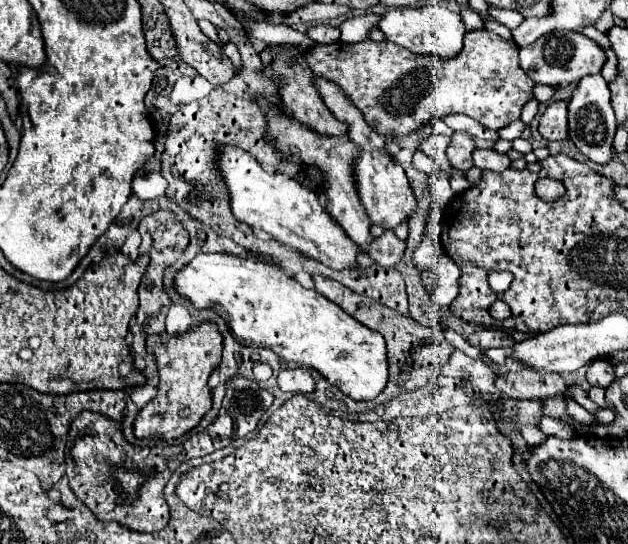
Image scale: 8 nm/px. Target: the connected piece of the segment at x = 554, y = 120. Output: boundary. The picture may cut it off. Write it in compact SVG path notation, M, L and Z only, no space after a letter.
M552 101L540 117L538 131L546 141L568 139L568 103L566 101Z

